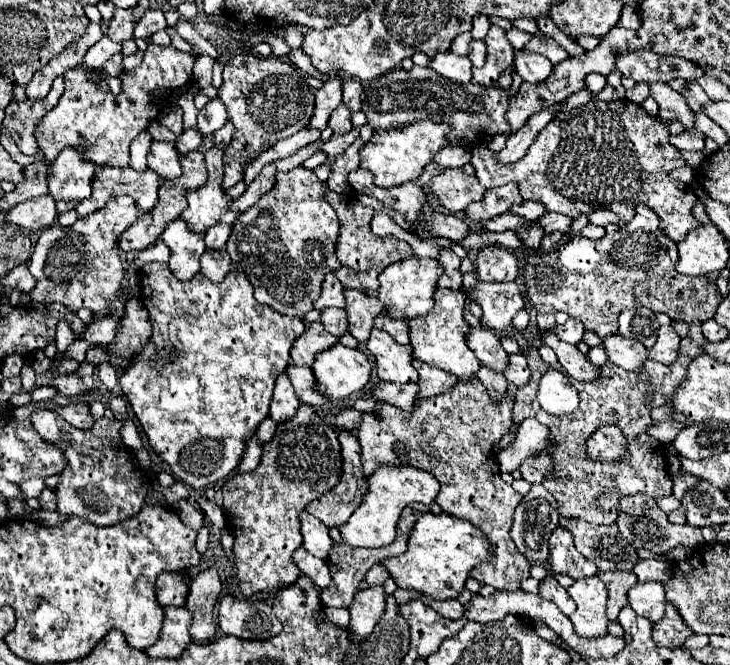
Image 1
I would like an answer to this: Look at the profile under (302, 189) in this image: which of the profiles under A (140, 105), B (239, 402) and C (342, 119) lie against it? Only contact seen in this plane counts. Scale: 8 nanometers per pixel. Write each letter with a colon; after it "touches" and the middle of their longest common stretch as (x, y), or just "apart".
A: apart
B: touches (260, 301)
C: apart

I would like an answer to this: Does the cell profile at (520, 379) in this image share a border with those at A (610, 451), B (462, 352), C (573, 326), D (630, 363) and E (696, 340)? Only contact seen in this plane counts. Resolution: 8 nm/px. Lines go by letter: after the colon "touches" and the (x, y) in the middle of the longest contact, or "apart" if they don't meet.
A: apart
B: apart
C: apart
D: apart
E: touches (530, 371)

